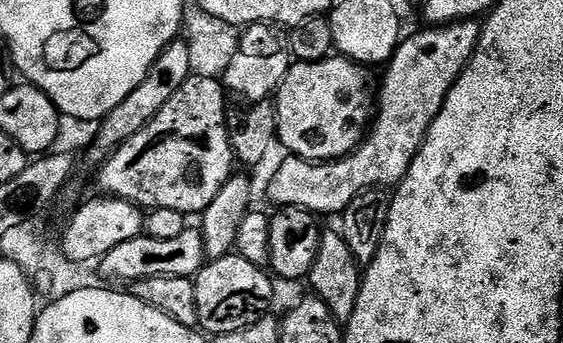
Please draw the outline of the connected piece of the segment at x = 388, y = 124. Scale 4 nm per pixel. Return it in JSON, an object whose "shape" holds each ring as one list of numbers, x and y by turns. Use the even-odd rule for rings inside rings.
{"shape":[[461,19,459,23,432,25,428,31,420,31,403,40,396,52,388,60,384,71,384,84,378,87,378,106,374,118,364,136,364,142,356,150,350,152,345,159,312,162,299,157,284,157,280,168,272,175,268,183,268,195,276,202,277,208,300,207,303,211,311,211,317,216,339,216,348,208,350,201,369,189,392,189,404,180,414,157,424,144,426,133,438,117,450,89,464,72,464,66,476,51,482,30,476,19]]}

